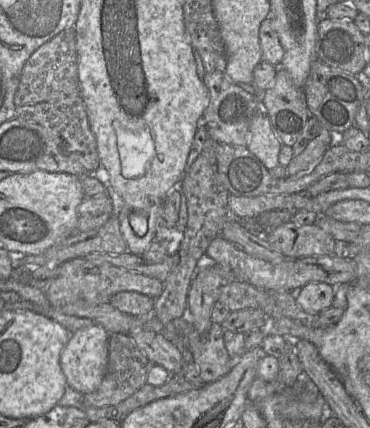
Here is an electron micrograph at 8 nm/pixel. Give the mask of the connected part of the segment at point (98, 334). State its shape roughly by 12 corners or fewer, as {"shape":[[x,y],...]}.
{"shape":[[72,333],[60,358],[67,385],[86,395],[108,366],[109,333]]}

